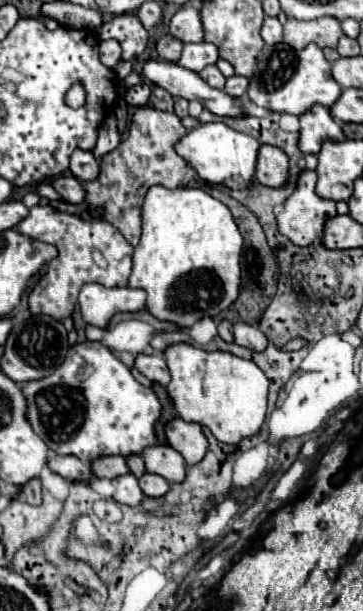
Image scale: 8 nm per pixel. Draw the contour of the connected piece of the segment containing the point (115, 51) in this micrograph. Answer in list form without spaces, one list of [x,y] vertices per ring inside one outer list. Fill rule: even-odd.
[[[101,40],[99,42],[99,58],[107,68],[113,68],[121,60],[121,46],[117,40]]]

